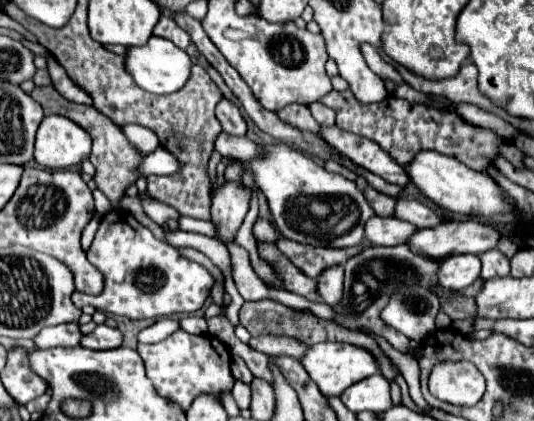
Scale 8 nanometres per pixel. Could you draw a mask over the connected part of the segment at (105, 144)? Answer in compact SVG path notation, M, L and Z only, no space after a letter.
M35 86L35 90L31 92L31 98L35 98L43 106L43 110L45 110L47 116L49 114L65 116L65 118L77 122L83 130L87 130L91 134L91 138L93 138L93 150L91 150L89 160L91 160L91 164L97 170L97 174L95 174L93 180L95 180L97 188L109 198L111 208L117 210L119 208L119 200L123 196L123 190L129 184L135 184L135 180L137 180L137 164L141 162L139 152L127 142L127 138L123 136L121 128L117 124L113 124L107 116L103 116L99 110L95 110L93 106L83 106L83 104L75 104L75 102L65 100L53 86L41 86L41 88Z

